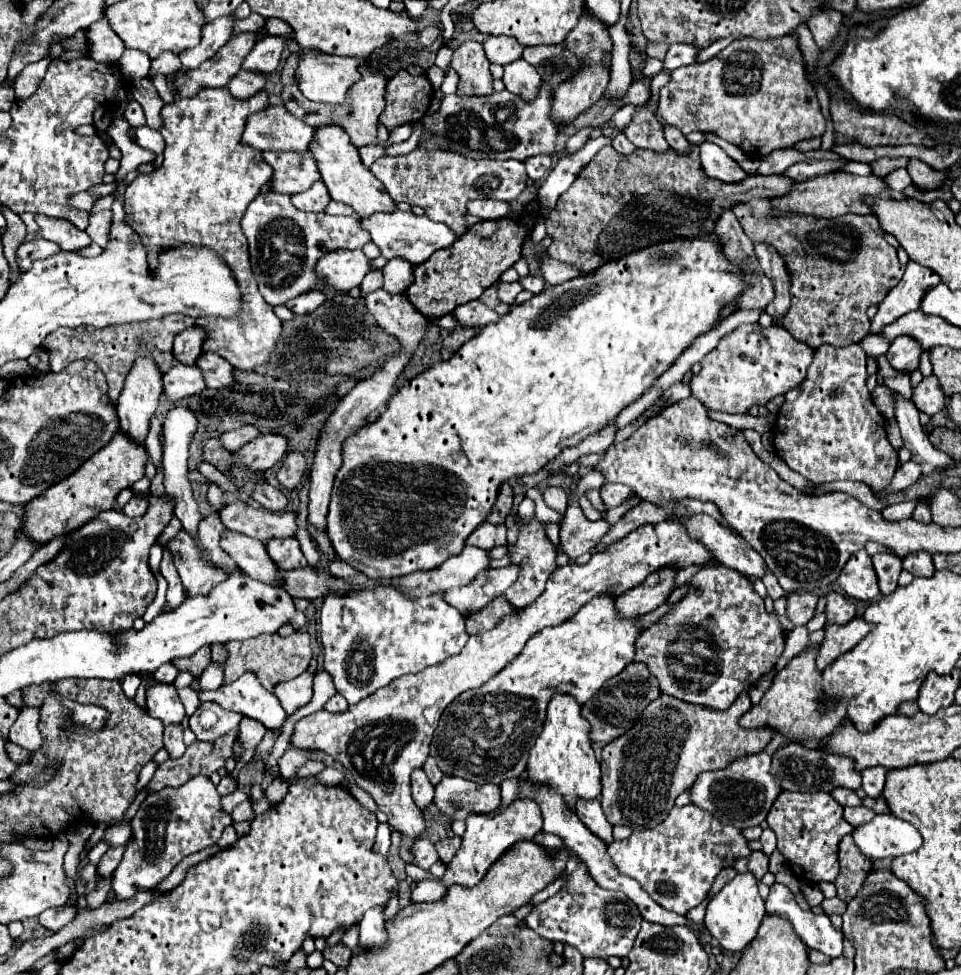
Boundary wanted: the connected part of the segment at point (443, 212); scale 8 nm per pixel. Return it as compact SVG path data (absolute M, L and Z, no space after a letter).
M416 148L414 152L406 154L406 156L382 156L380 160L376 160L370 166L372 174L382 180L382 184L386 186L388 194L396 200L396 202L408 202L414 206L420 206L426 210L426 216L438 222L446 222L452 228L456 228L458 232L466 232L466 228L458 228L462 226L462 216L466 214L466 202L474 200L474 198L494 198L494 200L514 200L526 186L526 172L524 172L524 164L520 160L468 160L464 156L452 156L448 152L436 152L436 156L428 156L426 152Z

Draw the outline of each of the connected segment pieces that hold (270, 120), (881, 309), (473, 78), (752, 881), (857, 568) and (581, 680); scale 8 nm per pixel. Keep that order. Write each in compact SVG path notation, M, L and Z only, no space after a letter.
M268 106L264 112L252 114L248 118L242 140L244 140L244 144L248 144L256 150L262 150L262 152L270 152L270 150L276 150L276 152L310 152L312 136L314 136L314 130L308 124L304 124L302 120L288 114L284 106Z
M908 260L904 278L892 288L892 292L888 292L884 302L878 306L878 314L872 318L870 332L878 334L882 326L916 310L924 292L928 292L936 284L940 284L940 276L936 276L936 272L914 260Z
M464 42L454 50L452 66L460 74L458 92L468 96L482 96L492 94L492 74L490 74L490 60L480 42Z
M752 872L738 874L734 880L730 880L710 902L706 908L706 920L704 926L708 932L718 940L718 944L730 952L742 952L752 938L758 932L758 926L762 918L766 916L764 900L758 894L758 880Z
M858 550L852 554L842 574L838 576L838 586L846 592L846 596L860 602L876 602L882 598L882 592L878 588L878 576L866 550Z
M602 592L600 596L592 598L576 612L576 616L572 616L572 620L540 630L536 636L532 636L532 640L528 640L528 648L524 648L524 652L520 652L520 656L516 656L516 660L512 660L508 668L492 676L488 684L462 692L444 710L444 716L440 718L440 724L430 744L430 754L436 758L438 768L444 774L462 776L480 784L500 784L506 778L520 776L528 764L528 748L540 736L540 726L544 722L546 706L552 694L572 694L576 696L576 700L580 700L580 704L590 700L606 680L620 674L634 660L636 640L644 630L646 628L640 624L640 618L620 618L620 612L616 608L616 596L612 592Z

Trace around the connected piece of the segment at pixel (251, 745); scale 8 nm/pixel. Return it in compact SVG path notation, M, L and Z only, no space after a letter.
M246 716L242 718L242 722L240 722L240 726L238 726L238 740L240 740L242 746L244 746L244 754L242 754L240 760L237 760L236 766L232 774L230 774L236 782L238 782L240 769L252 760L254 750L256 750L258 742L264 738L264 734L266 734L264 724L260 724L260 722L254 720L254 718L246 718Z

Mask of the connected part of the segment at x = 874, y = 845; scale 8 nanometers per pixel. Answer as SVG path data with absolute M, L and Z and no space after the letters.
M876 814L870 822L856 826L852 838L868 858L896 858L920 848L922 836L910 824L894 814Z

